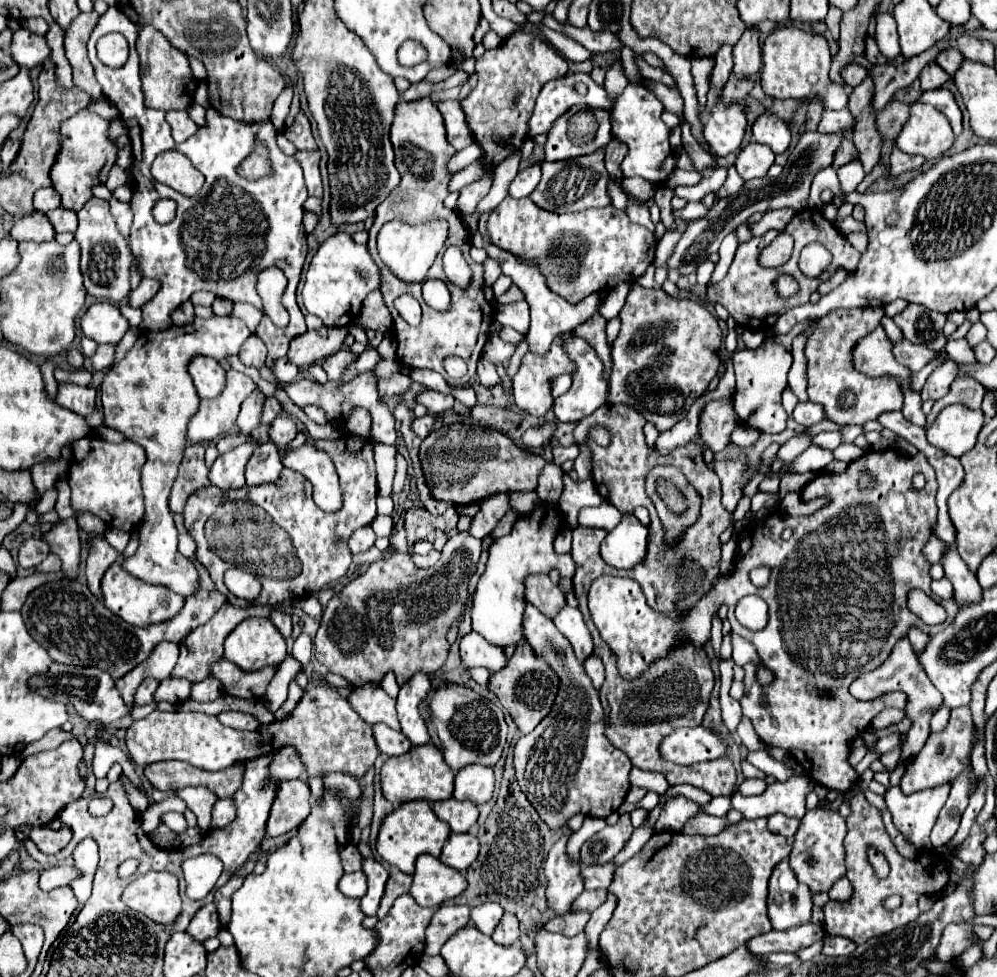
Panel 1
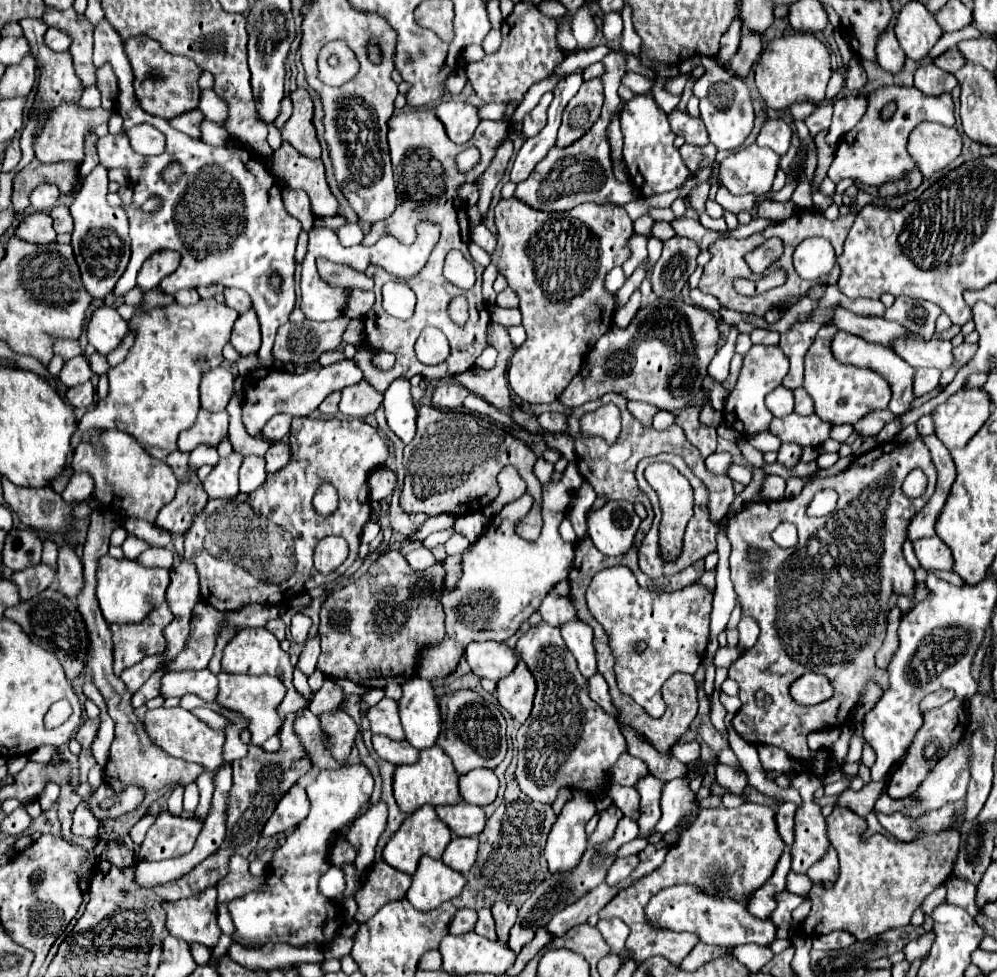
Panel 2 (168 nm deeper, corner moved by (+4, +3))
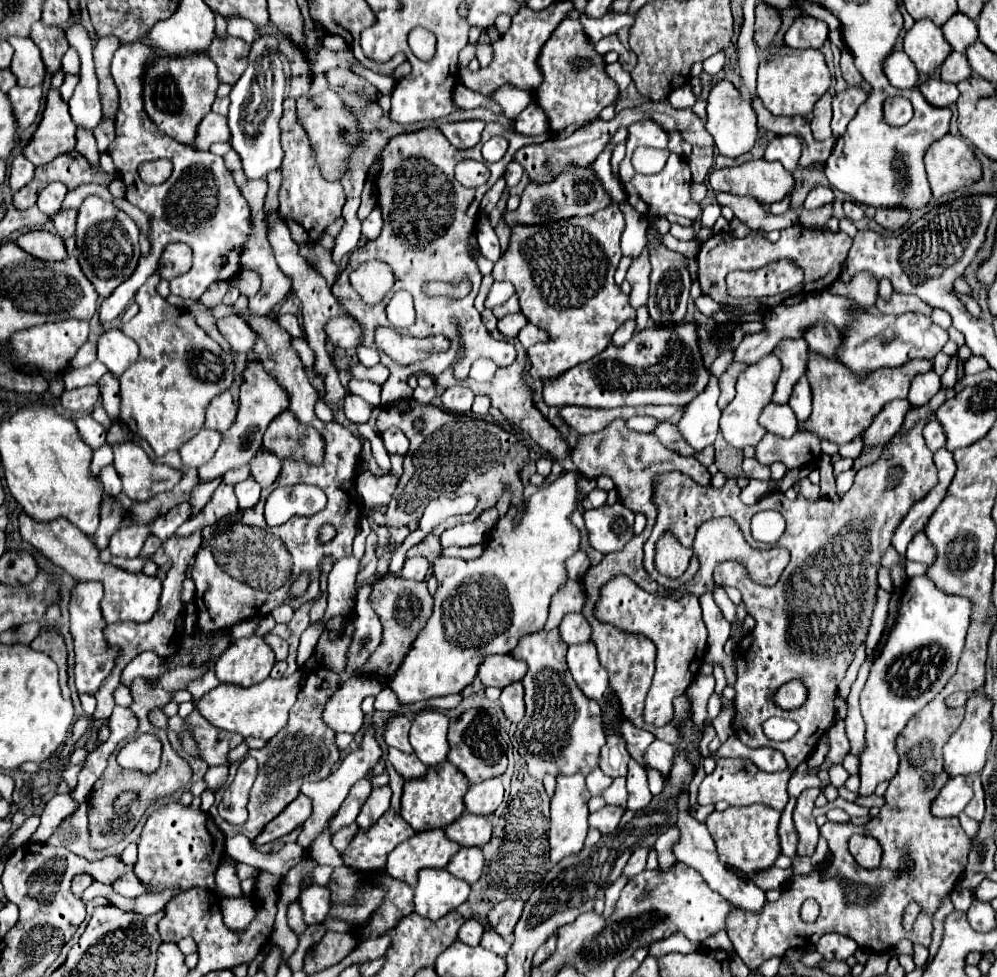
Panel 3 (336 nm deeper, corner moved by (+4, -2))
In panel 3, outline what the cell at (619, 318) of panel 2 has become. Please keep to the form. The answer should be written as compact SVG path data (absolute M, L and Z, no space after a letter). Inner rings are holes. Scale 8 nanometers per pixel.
M629 321L629 323L623 323L615 333L613 333L613 339L611 339L611 343L615 345L615 347L623 347L629 339L631 339L631 335L633 335L633 331L635 331L635 321Z

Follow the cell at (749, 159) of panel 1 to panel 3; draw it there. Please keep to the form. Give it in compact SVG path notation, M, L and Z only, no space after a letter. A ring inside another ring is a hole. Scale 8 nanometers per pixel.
M765 159L747 161L739 167L731 167L731 169L713 169L709 175L709 183L711 183L713 191L733 191L735 195L749 195L749 197L761 199L767 205L789 197L795 187L793 175L789 171L785 171L781 167L781 163L769 163Z

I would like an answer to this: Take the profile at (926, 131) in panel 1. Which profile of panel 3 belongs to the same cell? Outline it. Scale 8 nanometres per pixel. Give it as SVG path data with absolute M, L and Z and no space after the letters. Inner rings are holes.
M945 135L925 155L925 167L933 197L971 187L981 181L981 161L973 149L955 135Z

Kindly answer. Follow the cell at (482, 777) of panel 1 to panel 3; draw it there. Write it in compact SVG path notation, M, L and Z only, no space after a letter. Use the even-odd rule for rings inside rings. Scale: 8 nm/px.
M487 779L485 783L471 785L465 795L465 807L473 815L491 815L503 801L501 779Z

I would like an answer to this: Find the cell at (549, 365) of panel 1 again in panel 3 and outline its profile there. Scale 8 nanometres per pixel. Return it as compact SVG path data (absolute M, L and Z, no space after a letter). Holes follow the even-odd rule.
M615 203L587 217L537 227L513 227L509 249L495 263L493 277L495 281L513 283L521 313L549 335L547 343L527 349L531 379L551 379L591 359L611 343L611 335L619 325L635 319L629 297L613 279L621 259L619 239L623 229L625 219Z

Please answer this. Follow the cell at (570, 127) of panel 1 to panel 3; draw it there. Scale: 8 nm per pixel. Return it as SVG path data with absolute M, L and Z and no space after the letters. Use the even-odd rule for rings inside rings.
M565 19L565 23L553 31L551 39L547 39L539 53L537 65L543 81L533 91L533 97L535 103L545 109L551 133L561 133L567 125L573 123L593 121L601 109L619 101L621 91L617 83L605 73L603 55L599 55L589 43L579 19Z

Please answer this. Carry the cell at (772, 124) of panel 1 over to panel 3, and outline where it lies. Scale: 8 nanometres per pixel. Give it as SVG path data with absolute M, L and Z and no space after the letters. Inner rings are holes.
M779 135L765 149L767 161L779 161L791 173L797 169L799 157L801 157L801 141L793 135Z

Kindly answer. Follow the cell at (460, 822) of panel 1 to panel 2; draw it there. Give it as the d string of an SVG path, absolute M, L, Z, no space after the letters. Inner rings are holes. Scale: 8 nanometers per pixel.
M463 800L453 806L437 806L435 812L457 836L477 836L485 826L483 810Z

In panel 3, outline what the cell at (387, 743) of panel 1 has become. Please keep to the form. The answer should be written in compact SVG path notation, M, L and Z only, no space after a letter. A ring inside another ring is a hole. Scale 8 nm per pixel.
M389 749L389 761L393 763L395 771L399 775L403 775L407 781L409 779L417 779L417 777L421 777L421 775L427 773L427 767L417 759L415 753L405 755L405 753L397 751L397 749Z

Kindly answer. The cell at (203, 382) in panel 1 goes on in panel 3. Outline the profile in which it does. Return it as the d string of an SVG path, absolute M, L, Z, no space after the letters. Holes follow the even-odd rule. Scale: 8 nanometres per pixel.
M221 393L207 407L205 427L213 429L217 433L225 433L233 425L235 417L237 417L237 405L233 403L231 393Z

